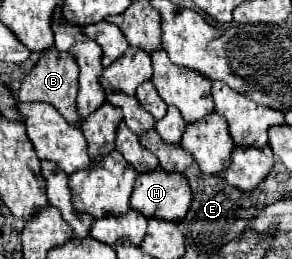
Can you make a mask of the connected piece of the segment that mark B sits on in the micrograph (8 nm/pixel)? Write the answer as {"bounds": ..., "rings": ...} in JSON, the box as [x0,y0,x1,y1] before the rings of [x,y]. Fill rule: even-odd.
{"bounds":[20,46,78,126],"rings":[[[54,46],[48,48],[42,58],[34,64],[20,86],[20,102],[48,102],[52,104],[70,124],[76,126],[76,92],[78,92],[78,64],[70,52],[58,52]]]}

